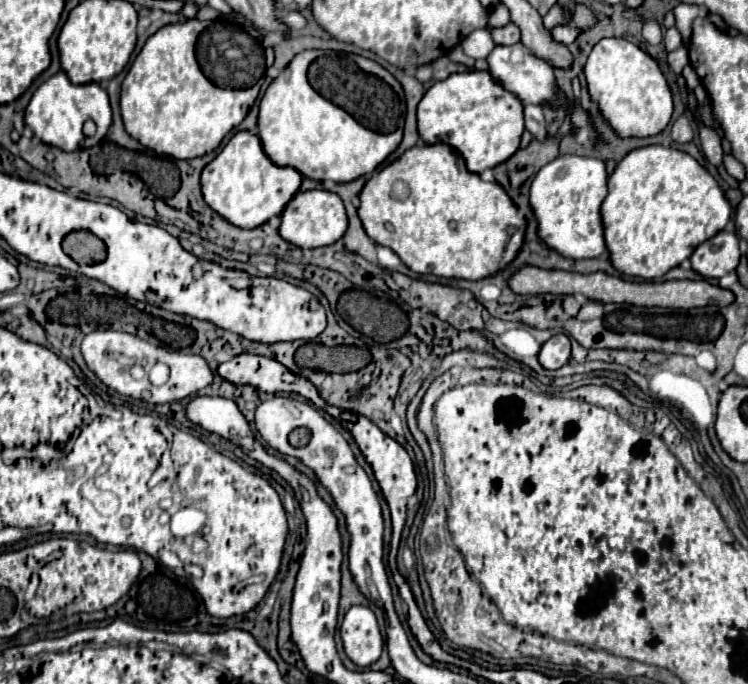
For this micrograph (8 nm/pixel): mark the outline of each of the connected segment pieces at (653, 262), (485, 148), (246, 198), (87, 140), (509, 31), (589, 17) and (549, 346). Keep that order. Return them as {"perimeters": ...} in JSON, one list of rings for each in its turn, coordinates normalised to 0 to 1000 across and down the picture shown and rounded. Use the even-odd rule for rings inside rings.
{"perimeters":[[[[866,212],[837,224],[824,241],[802,311],[821,393],[842,405],[877,408],[920,379],[941,349],[965,338],[979,303],[957,262],[928,230],[898,215]]],[[[618,104],[604,107],[594,118],[583,118],[564,142],[559,154],[559,194],[572,212],[596,209],[618,224],[628,253],[644,253],[652,244],[663,244],[679,235],[695,215],[695,200],[701,192],[701,154],[698,148],[658,115],[652,104]]],[[[334,192],[316,194],[299,218],[270,250],[273,294],[302,323],[321,335],[340,335],[361,317],[374,314],[382,297],[393,288],[404,256],[393,244],[374,244],[364,238],[350,221],[345,197]]],[[[78,104],[70,110],[64,118],[59,118],[48,136],[43,139],[35,168],[32,168],[35,183],[45,192],[51,203],[56,203],[61,212],[80,215],[83,221],[104,221],[128,212],[144,192],[150,180],[150,162],[147,162],[147,148],[142,133],[131,121],[118,121],[118,124],[99,124],[86,104]],[[123,174],[128,180],[128,197],[115,200],[110,194],[112,177]]],[[[679,34],[674,39],[655,39],[652,45],[663,66],[687,66],[695,60],[695,42],[687,34]]],[[[771,7],[769,18],[771,22],[767,22],[766,29],[774,41],[789,39],[797,34],[797,23],[781,7]]],[[[754,487],[733,496],[719,519],[719,528],[727,539],[749,539],[762,528],[762,496]]]]}

